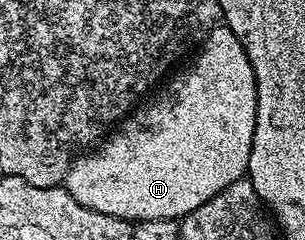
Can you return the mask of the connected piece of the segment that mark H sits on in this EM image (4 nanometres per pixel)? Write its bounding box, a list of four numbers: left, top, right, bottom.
[64,23,256,223]

